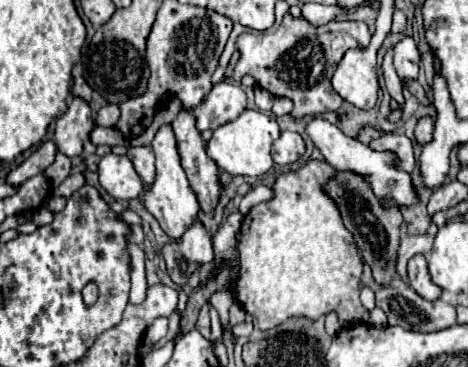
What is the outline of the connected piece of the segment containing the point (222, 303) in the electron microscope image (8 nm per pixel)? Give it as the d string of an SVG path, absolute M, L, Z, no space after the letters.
M218 291L218 293L214 293L214 295L210 297L210 303L216 307L216 311L218 311L218 315L220 315L222 333L226 333L226 329L228 329L228 309L230 309L230 305L234 303L230 291Z

